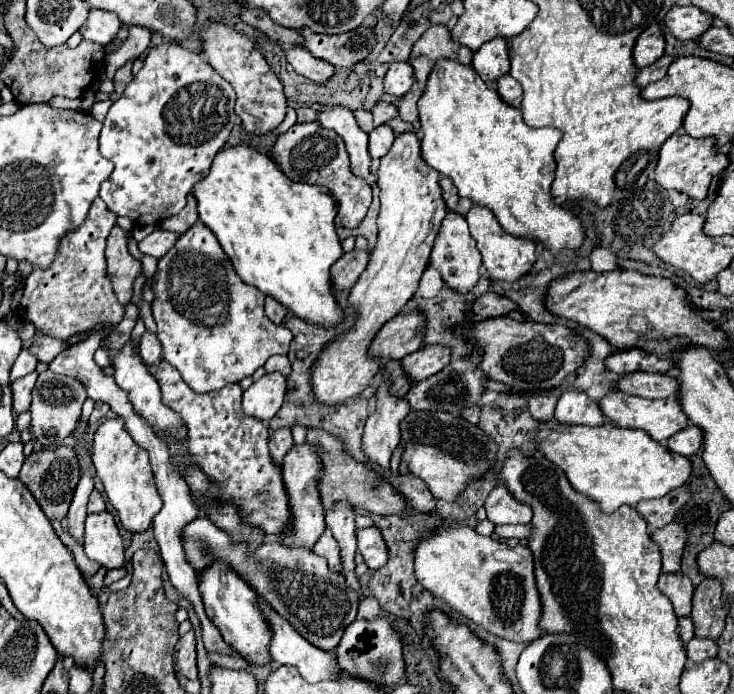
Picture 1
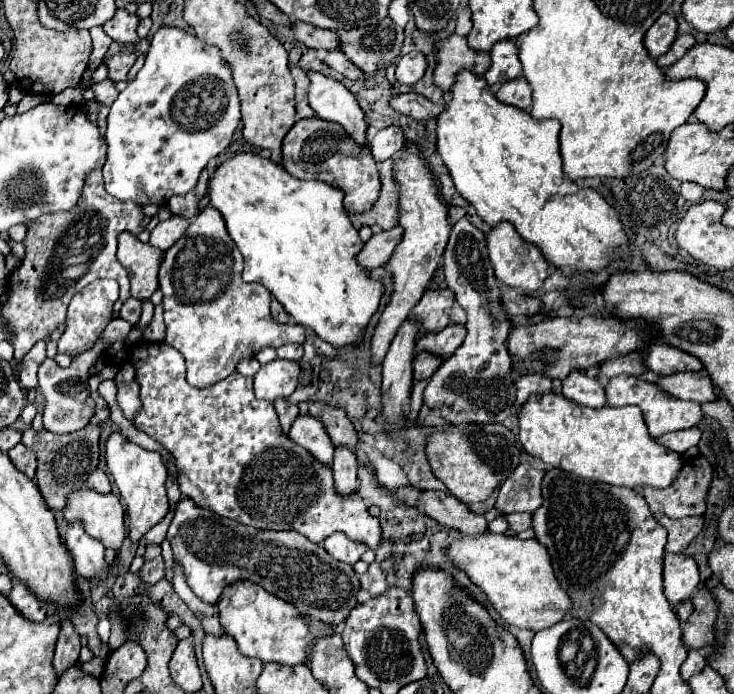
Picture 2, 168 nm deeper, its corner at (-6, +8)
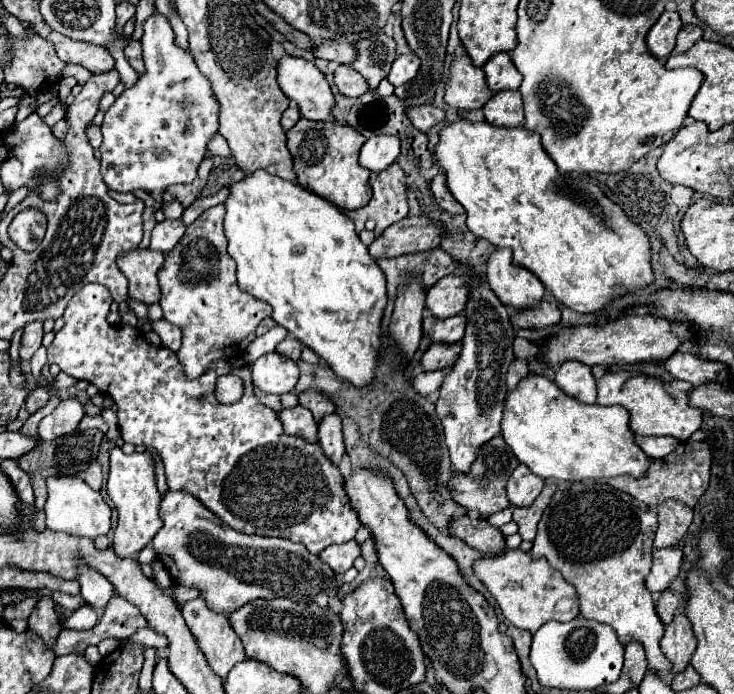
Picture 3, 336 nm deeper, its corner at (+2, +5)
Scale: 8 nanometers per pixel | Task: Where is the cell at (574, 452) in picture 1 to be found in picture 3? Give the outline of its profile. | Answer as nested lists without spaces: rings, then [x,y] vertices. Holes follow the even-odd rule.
[[[530,373],[516,389],[512,389],[506,397],[504,405],[504,417],[502,417],[502,437],[510,445],[512,453],[520,463],[524,463],[532,473],[538,477],[554,477],[560,481],[584,481],[584,479],[602,479],[602,477],[616,477],[616,475],[634,475],[642,477],[648,469],[648,463],[652,459],[662,459],[668,453],[674,451],[678,445],[672,437],[640,437],[632,435],[628,427],[628,411],[624,407],[604,407],[604,405],[586,405],[582,401],[576,401],[574,397],[568,397],[564,391],[556,387],[550,379],[544,375]]]

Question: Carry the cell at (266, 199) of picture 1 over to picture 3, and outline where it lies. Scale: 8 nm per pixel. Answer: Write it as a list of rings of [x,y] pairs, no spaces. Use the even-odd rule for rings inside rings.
[[[256,171],[252,175],[248,175],[244,181],[232,183],[230,195],[228,195],[224,205],[226,205],[224,231],[226,231],[226,237],[228,237],[228,253],[238,265],[238,285],[240,285],[240,289],[254,295],[254,297],[260,297],[262,301],[266,301],[272,307],[272,319],[278,325],[282,325],[284,329],[288,329],[306,347],[310,347],[320,359],[324,359],[340,379],[352,383],[356,389],[364,389],[366,385],[370,385],[370,381],[374,379],[378,361],[380,361],[380,345],[382,345],[380,327],[382,327],[382,317],[384,317],[384,307],[388,303],[388,295],[386,295],[386,277],[384,277],[382,269],[378,267],[376,259],[368,253],[368,247],[360,241],[358,233],[354,231],[352,219],[348,219],[340,209],[336,209],[336,205],[332,205],[324,197],[320,197],[320,195],[316,195],[316,193],[312,193],[312,191],[292,183],[292,181],[284,181],[276,175],[270,175],[266,171]]]

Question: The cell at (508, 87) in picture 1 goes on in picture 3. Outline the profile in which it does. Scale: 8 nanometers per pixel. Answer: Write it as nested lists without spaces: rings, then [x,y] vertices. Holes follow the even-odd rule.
[[[502,91],[496,93],[484,105],[484,117],[488,123],[496,127],[518,127],[524,121],[522,97],[518,91]]]

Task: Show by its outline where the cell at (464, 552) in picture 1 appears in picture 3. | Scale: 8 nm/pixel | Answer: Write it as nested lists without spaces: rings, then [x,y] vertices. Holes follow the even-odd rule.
[[[508,549],[498,557],[484,557],[474,563],[478,579],[486,585],[490,595],[498,601],[504,617],[518,629],[536,633],[546,621],[572,621],[578,617],[578,597],[570,585],[546,559],[532,559],[520,549]]]

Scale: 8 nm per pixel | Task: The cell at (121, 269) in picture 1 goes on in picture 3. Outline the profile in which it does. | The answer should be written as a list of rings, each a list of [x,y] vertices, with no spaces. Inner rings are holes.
[[[134,249],[118,257],[118,267],[128,279],[128,295],[146,305],[160,301],[158,271],[164,265],[164,253],[152,249]]]

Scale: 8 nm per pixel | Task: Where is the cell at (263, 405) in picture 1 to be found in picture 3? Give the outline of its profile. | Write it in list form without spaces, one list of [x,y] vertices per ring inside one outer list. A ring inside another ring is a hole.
[[[276,351],[264,353],[250,369],[252,369],[254,385],[264,393],[274,393],[274,395],[292,391],[300,375],[296,361]]]

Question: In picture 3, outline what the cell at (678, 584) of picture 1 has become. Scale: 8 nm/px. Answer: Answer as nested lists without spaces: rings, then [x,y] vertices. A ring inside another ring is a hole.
[[[680,547],[654,549],[652,551],[652,567],[646,577],[646,587],[652,593],[662,593],[664,589],[668,589],[670,581],[680,573],[680,565],[682,565]]]

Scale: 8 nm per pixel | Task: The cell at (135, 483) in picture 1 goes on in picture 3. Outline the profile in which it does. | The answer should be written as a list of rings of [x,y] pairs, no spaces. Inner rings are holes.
[[[114,447],[110,451],[110,477],[108,477],[106,491],[118,511],[118,523],[114,529],[112,549],[118,557],[132,557],[140,553],[162,527],[162,519],[158,515],[160,493],[154,481],[152,455],[148,451],[142,451],[142,453],[134,451],[126,455],[120,447]]]

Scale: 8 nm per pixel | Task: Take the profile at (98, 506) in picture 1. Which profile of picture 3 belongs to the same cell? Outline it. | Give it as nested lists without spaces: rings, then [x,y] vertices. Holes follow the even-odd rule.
[[[92,463],[88,469],[86,469],[86,473],[84,473],[84,481],[92,487],[92,489],[100,489],[102,487],[102,467],[98,465],[98,463]]]

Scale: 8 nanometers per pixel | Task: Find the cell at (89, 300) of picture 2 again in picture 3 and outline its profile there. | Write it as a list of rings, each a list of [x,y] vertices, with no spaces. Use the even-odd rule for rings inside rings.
[[[84,285],[68,303],[64,311],[66,325],[56,333],[48,347],[48,363],[56,363],[66,375],[82,379],[100,389],[100,393],[112,397],[118,405],[120,435],[126,443],[146,445],[160,453],[166,467],[166,479],[170,491],[188,491],[204,503],[214,515],[228,527],[264,537],[284,537],[296,543],[304,543],[314,555],[320,555],[332,543],[346,543],[354,539],[360,529],[360,521],[348,503],[344,493],[344,479],[340,469],[324,457],[320,443],[312,443],[304,437],[286,435],[278,415],[262,405],[252,389],[250,367],[232,367],[226,359],[214,361],[200,379],[188,381],[176,353],[168,347],[154,347],[146,341],[144,331],[132,325],[110,325],[106,321],[110,313],[112,297],[104,285]],[[234,373],[244,381],[244,395],[234,405],[222,405],[214,397],[214,385],[220,375]]]

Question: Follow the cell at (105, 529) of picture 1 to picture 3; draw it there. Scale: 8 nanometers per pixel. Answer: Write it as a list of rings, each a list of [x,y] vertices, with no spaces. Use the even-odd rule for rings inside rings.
[[[48,477],[46,481],[48,499],[44,505],[46,527],[52,531],[64,531],[68,535],[96,539],[100,535],[108,535],[110,531],[110,507],[104,503],[102,495],[90,485],[86,485],[80,477]]]

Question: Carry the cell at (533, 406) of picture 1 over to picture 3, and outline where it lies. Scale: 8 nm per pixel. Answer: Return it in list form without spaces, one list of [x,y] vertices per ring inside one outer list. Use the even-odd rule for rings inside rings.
[[[514,359],[512,365],[508,367],[508,373],[506,373],[506,385],[508,389],[514,389],[518,385],[518,381],[522,377],[528,375],[528,363],[522,361],[522,359]]]

